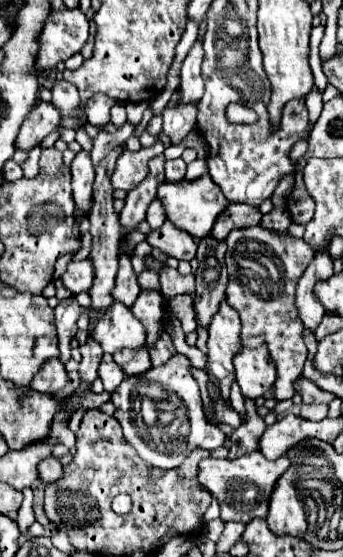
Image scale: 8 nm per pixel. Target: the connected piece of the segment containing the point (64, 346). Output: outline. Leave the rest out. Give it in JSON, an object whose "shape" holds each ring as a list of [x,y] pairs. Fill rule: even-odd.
{"shape":[[[75,294],[69,298],[59,300],[59,304],[53,308],[55,312],[55,326],[57,326],[57,336],[59,336],[59,360],[67,362],[71,358],[71,348],[69,340],[75,338],[77,334],[77,318],[81,316],[81,306],[75,300]]]}

